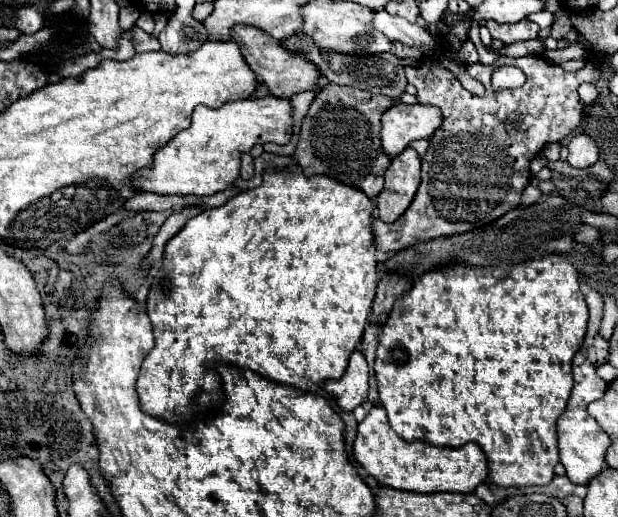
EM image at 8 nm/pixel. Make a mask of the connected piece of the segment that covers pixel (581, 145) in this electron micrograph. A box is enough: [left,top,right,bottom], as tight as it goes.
[567,134,598,168]

